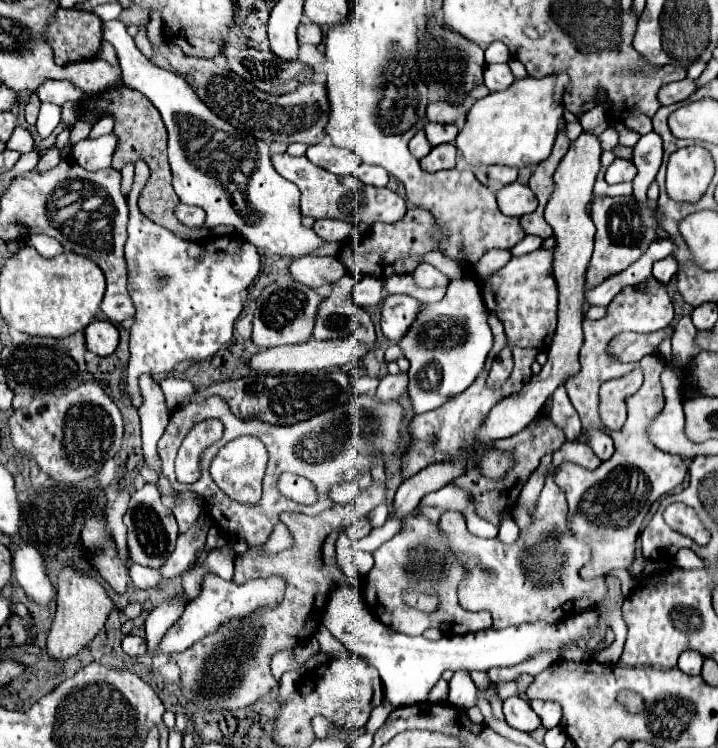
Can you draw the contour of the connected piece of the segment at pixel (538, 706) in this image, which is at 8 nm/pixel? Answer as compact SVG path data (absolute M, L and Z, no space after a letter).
M532 700L530 706L540 716L544 728L560 726L560 720L562 720L562 708L560 708L560 704L550 702L550 700Z

